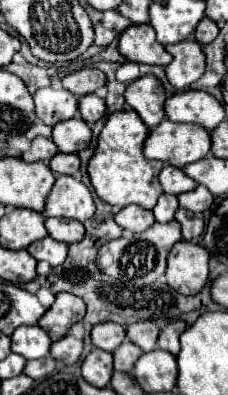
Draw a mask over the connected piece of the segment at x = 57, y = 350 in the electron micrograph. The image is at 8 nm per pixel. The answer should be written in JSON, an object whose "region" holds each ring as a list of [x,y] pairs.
{"region":[[[66,335],[60,341],[52,343],[50,353],[56,361],[64,361],[66,365],[74,365],[82,355],[82,347],[84,347],[84,343],[80,339],[76,339],[74,335]]]}

